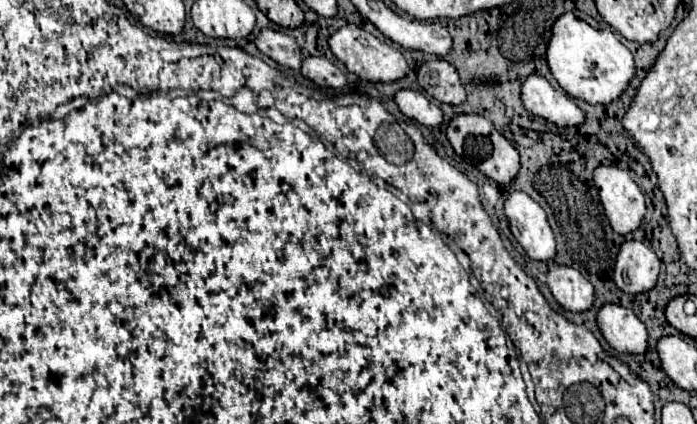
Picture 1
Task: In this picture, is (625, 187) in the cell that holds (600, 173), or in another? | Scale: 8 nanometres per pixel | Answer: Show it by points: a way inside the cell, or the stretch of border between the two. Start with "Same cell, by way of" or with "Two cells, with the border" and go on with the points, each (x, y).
Same cell, by way of (615, 178)

